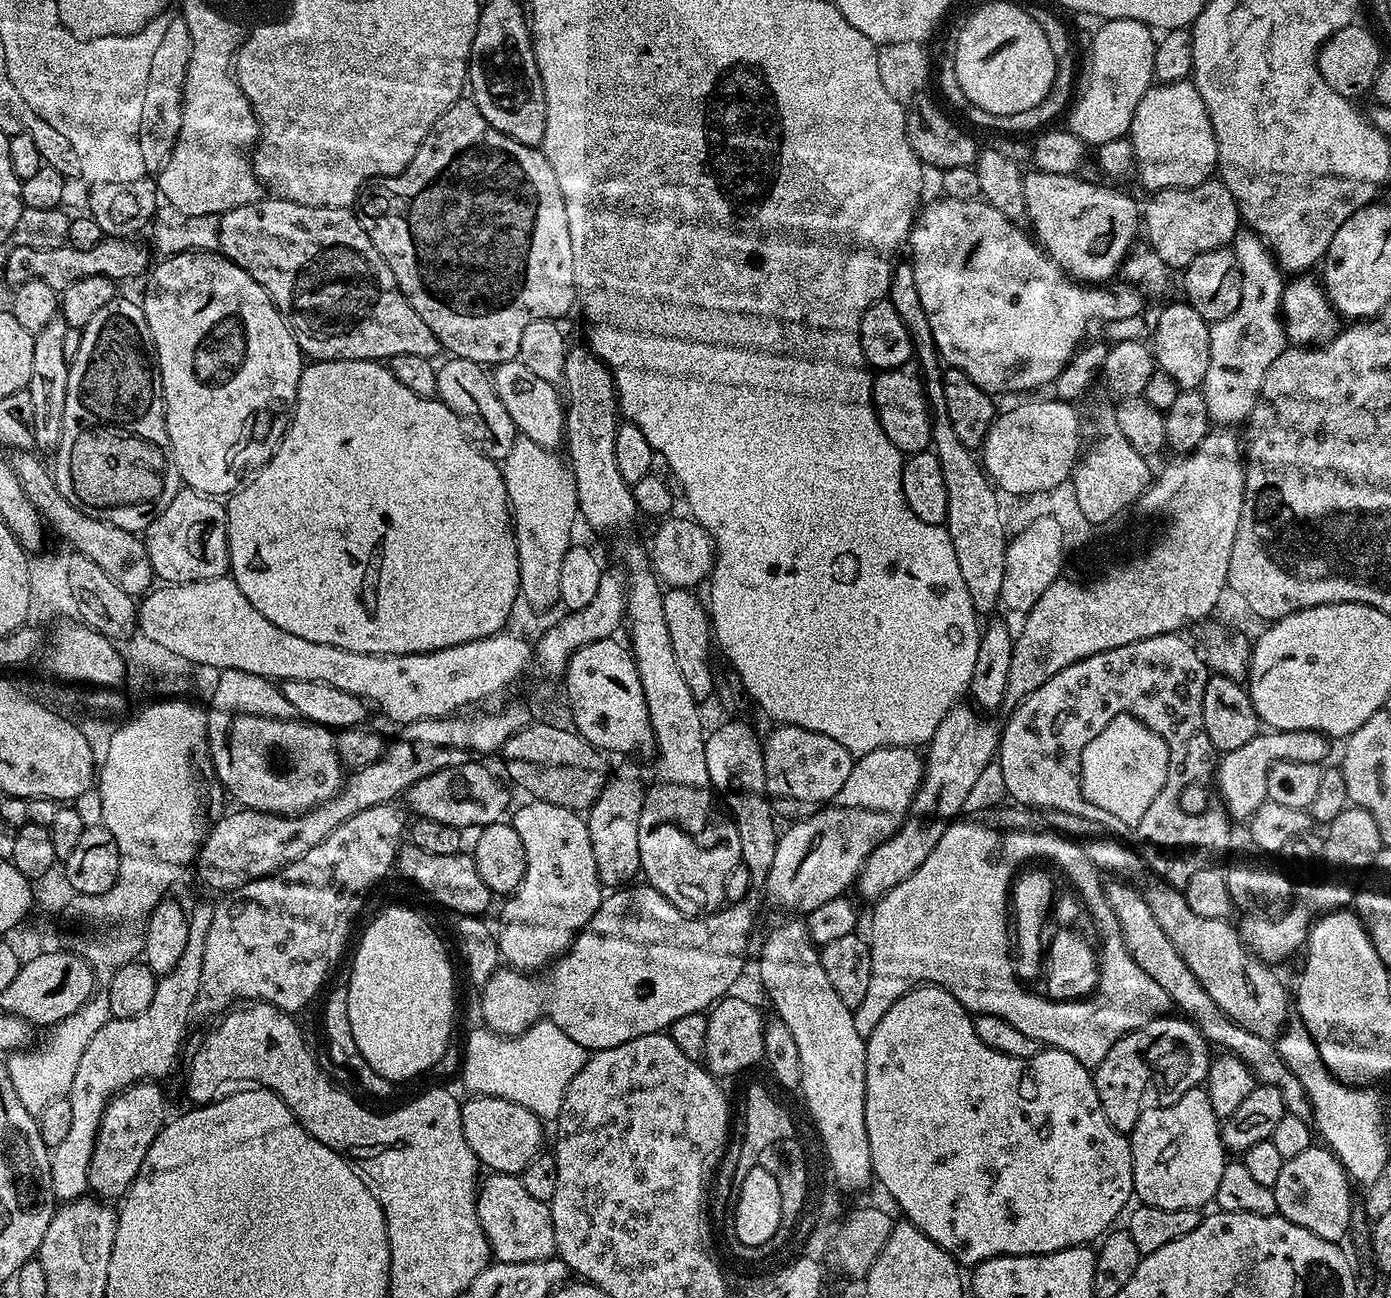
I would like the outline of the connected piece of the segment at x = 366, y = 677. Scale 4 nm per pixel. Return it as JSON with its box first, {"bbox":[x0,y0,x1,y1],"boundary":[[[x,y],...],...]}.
{"bbox":[138,574,513,726],"boundary":[[[228,574],[189,584],[153,587],[138,604],[138,632],[139,635],[158,642],[171,653],[188,659],[192,666],[201,664],[204,668],[216,668],[215,670],[246,670],[246,674],[265,676],[273,682],[302,678],[305,682],[326,682],[330,686],[338,686],[338,690],[346,690],[346,694],[354,694],[369,705],[377,704],[381,714],[389,716],[396,726],[450,716],[461,710],[471,709],[468,707],[479,700],[488,700],[499,692],[508,692],[513,687],[509,680],[484,680],[484,672],[488,672],[492,664],[472,664],[472,642],[450,646],[437,652],[405,656],[358,654],[354,650],[326,646],[326,642],[306,642],[306,638],[298,638],[298,634],[278,630],[278,626],[274,626],[270,618],[262,618],[262,614],[258,614],[258,610],[250,606],[246,594],[238,590]]]}

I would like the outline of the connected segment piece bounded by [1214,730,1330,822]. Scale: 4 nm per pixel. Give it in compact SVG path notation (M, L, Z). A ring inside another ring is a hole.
M1268 730L1250 738L1246 746L1238 746L1238 750L1223 753L1215 765L1214 781L1216 780L1216 788L1220 791L1219 803L1233 821L1248 821L1254 814L1254 810L1262 806L1262 802L1268 795L1266 774L1273 762L1285 760L1320 764L1323 756L1328 752L1328 744L1330 744L1329 737L1316 731L1273 732Z

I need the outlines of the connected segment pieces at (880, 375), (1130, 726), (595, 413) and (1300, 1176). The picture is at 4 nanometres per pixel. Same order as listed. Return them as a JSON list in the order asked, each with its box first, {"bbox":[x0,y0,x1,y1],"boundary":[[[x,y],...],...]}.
[{"bbox":[872,367,932,454],"boundary":[[[915,367],[877,371],[872,382],[872,401],[886,438],[890,438],[900,452],[911,454],[929,451],[932,443],[932,413],[928,411],[924,381]]]},{"bbox":[1078,712,1170,812],"boundary":[[[1132,712],[1130,718],[1114,720],[1084,752],[1082,772],[1078,774],[1080,802],[1088,806],[1088,800],[1092,800],[1092,804],[1100,804],[1100,808],[1108,808],[1108,812],[1116,812],[1116,808],[1128,804],[1128,800],[1132,800],[1132,804],[1144,804],[1144,788],[1160,788],[1162,782],[1170,782],[1164,778],[1168,754],[1162,738],[1166,736],[1138,712]]]},{"bbox":[563,346,638,532],"boundary":[[[587,346],[569,347],[566,366],[564,367],[563,383],[568,384],[566,392],[566,411],[564,414],[564,444],[568,448],[567,459],[570,461],[570,480],[574,485],[574,503],[579,515],[596,532],[620,532],[638,513],[632,485],[625,482],[618,471],[618,462],[614,459],[614,442],[616,431],[622,423],[618,415],[616,398],[616,382],[612,379],[612,370],[604,361],[599,360]]]},{"bbox":[1271,1146,1353,1244],"boundary":[[[1313,1146],[1284,1161],[1278,1182],[1271,1190],[1279,1215],[1294,1222],[1294,1226],[1302,1226],[1302,1230],[1310,1230],[1310,1234],[1318,1234],[1318,1238],[1326,1238],[1326,1242],[1340,1244],[1352,1224],[1353,1209],[1348,1208],[1348,1187],[1348,1174],[1331,1148]]]}]

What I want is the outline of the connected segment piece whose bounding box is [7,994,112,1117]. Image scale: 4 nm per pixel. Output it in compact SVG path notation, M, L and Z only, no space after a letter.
M94 994L77 1012L70 1014L70 1018L60 1021L49 1031L52 1033L40 1052L17 1050L7 1057L10 1082L14 1082L22 1106L26 1106L32 1116L39 1117L55 1100L67 1097L70 1082L74 1082L74 1073L78 1070L78 1058L82 1058L86 1046L90 1046L90 1038L94 1038L94 1034L98 1034L110 1019L107 995Z

